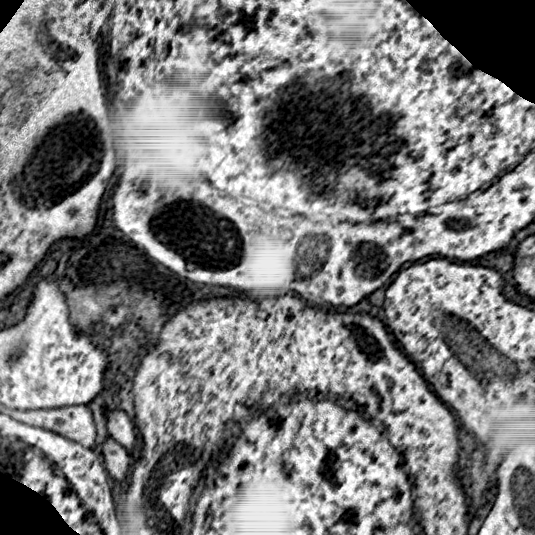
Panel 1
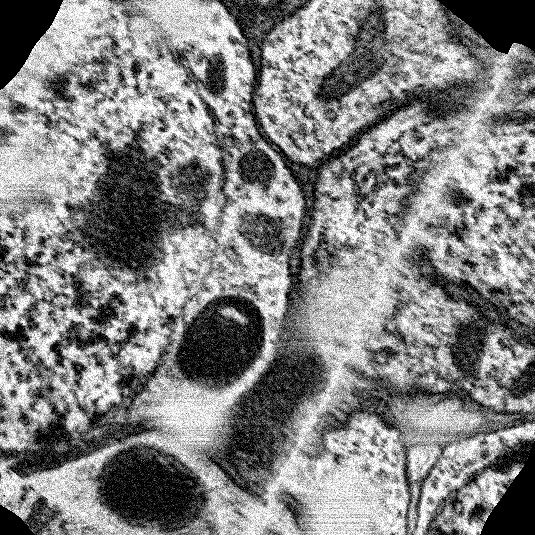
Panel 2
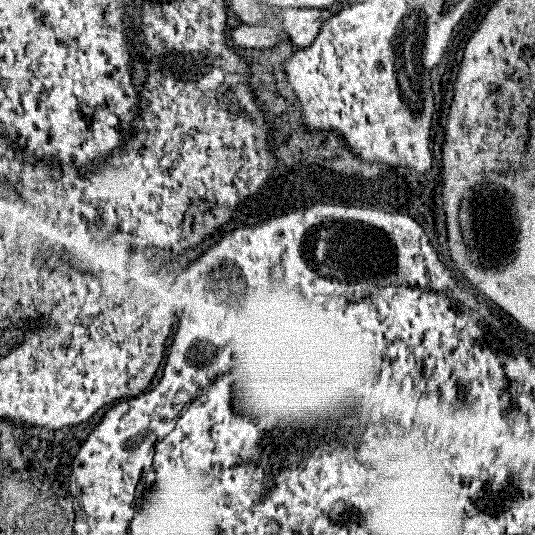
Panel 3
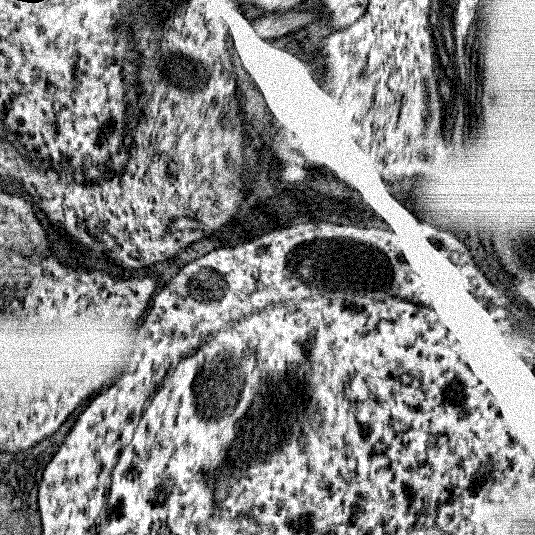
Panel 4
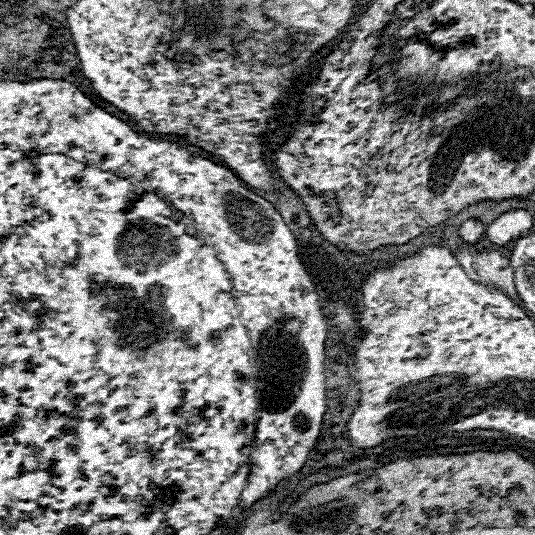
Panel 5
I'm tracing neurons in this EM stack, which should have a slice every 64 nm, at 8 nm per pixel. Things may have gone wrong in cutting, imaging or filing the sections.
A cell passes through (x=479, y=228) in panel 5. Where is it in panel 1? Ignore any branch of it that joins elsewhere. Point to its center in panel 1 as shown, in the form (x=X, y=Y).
(x=119, y=425)

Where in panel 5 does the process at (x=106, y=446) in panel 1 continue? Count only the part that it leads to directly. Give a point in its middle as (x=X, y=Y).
(x=510, y=225)

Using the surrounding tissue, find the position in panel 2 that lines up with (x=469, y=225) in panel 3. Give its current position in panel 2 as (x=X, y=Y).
(x=164, y=475)

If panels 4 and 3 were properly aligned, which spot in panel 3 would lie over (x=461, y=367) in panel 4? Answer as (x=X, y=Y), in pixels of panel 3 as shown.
(x=468, y=361)

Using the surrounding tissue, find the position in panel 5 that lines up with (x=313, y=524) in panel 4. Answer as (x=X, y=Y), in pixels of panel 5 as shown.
(x=37, y=373)

